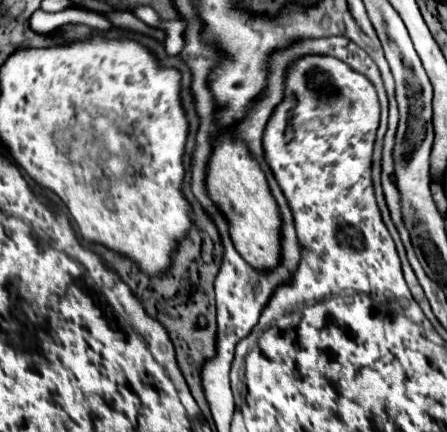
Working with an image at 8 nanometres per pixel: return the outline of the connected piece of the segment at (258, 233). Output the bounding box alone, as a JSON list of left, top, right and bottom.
[208,137,280,269]

